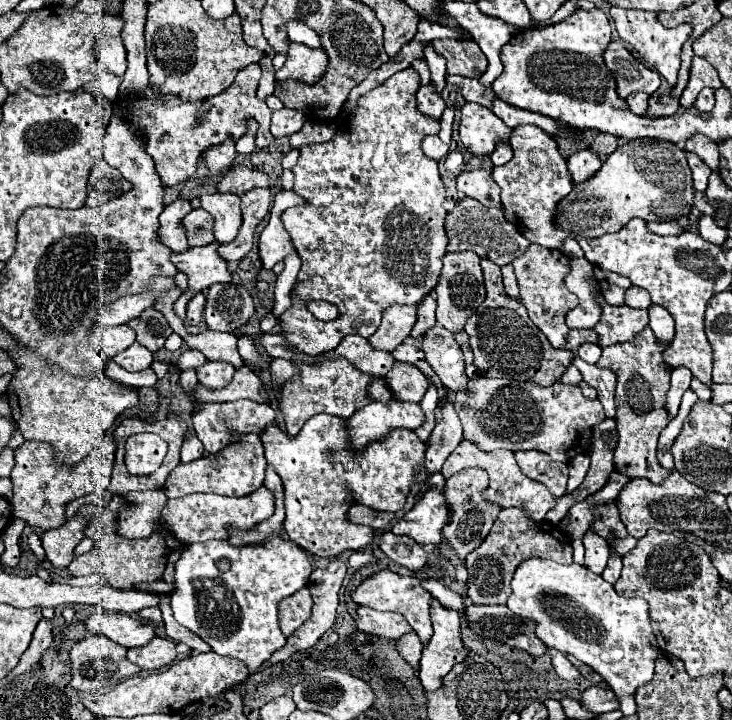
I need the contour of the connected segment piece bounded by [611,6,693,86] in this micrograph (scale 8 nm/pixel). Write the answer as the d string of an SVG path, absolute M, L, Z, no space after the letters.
M611 8L611 18L615 22L617 34L639 54L645 62L651 62L653 68L671 84L677 82L677 70L679 70L679 54L683 42L691 36L693 26L691 24L679 24L675 28L665 28L657 20L657 12L645 12L645 10L627 10L627 8Z

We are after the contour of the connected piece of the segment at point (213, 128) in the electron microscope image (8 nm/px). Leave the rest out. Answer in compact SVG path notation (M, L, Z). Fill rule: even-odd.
M249 64L247 68L239 70L235 82L223 90L219 96L213 96L205 102L175 102L175 98L159 98L157 92L151 88L145 90L145 94L135 100L133 108L133 98L127 102L127 112L131 118L131 124L141 130L147 138L147 154L155 160L157 174L161 176L165 186L175 186L197 170L199 156L205 148L213 144L221 144L227 136L233 136L235 140L243 136L245 132L245 118L253 116L259 122L257 130L257 148L267 148L273 144L273 134L269 130L271 124L271 108L255 98L255 90L261 78L261 66L259 64ZM197 116L201 116L201 124L197 124Z

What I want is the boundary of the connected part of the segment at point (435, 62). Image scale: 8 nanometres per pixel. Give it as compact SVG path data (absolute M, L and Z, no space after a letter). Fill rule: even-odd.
M427 42L425 44L425 60L428 62L428 66L431 72L431 83L435 86L435 89L440 94L446 86L445 76L446 72L446 60L435 52L433 44Z

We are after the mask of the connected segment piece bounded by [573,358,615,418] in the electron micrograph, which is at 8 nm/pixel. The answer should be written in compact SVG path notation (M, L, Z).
M575 358L573 364L583 374L583 380L597 390L597 400L605 408L605 416L613 418L615 416L615 404L613 404L613 396L615 396L615 374L609 368L599 368L599 366L589 364L589 362L581 360L581 358Z

